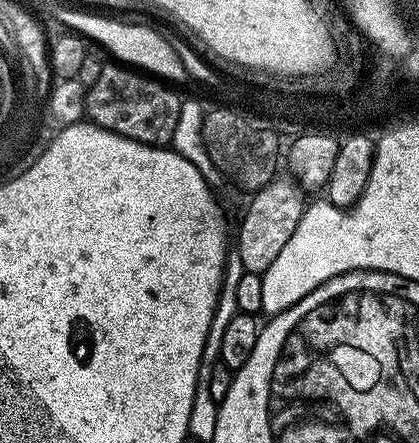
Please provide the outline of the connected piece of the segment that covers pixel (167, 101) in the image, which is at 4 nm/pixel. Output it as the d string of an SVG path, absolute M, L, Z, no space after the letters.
M118 62L110 63L102 65L100 78L86 89L86 119L98 128L116 132L119 136L142 144L170 145L179 117L180 97L175 97L171 93L174 91L158 78Z

